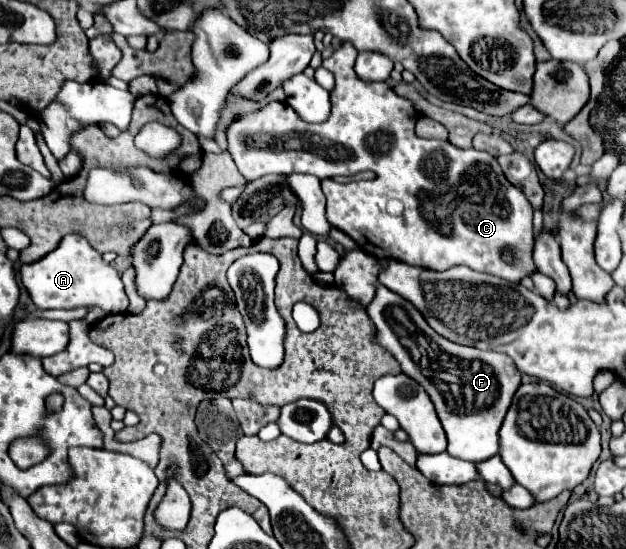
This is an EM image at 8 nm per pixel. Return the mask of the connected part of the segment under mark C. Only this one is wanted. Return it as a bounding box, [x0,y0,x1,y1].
[228,43,536,281]

